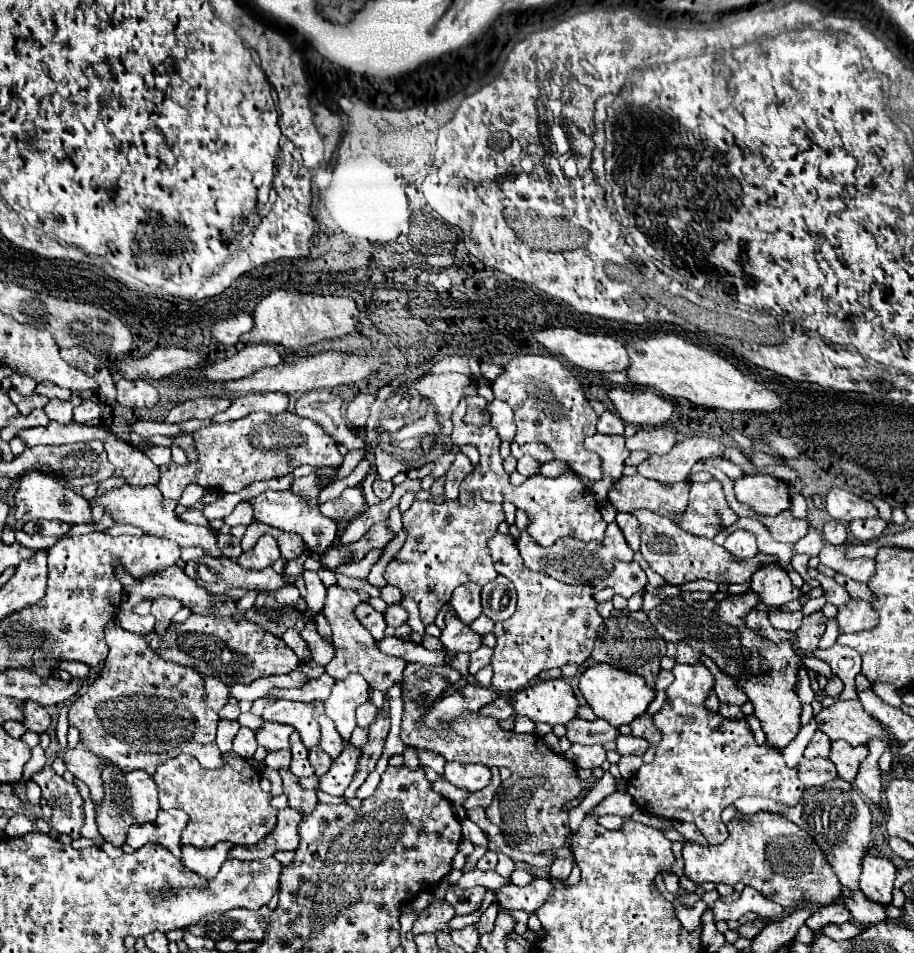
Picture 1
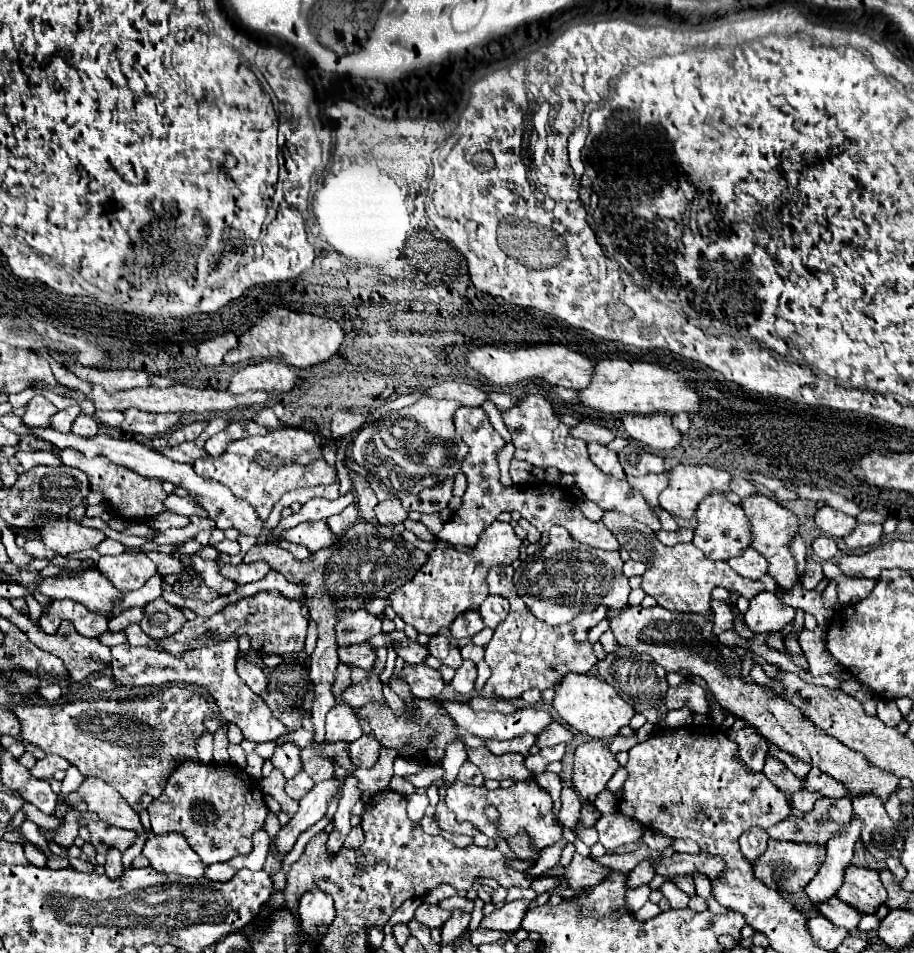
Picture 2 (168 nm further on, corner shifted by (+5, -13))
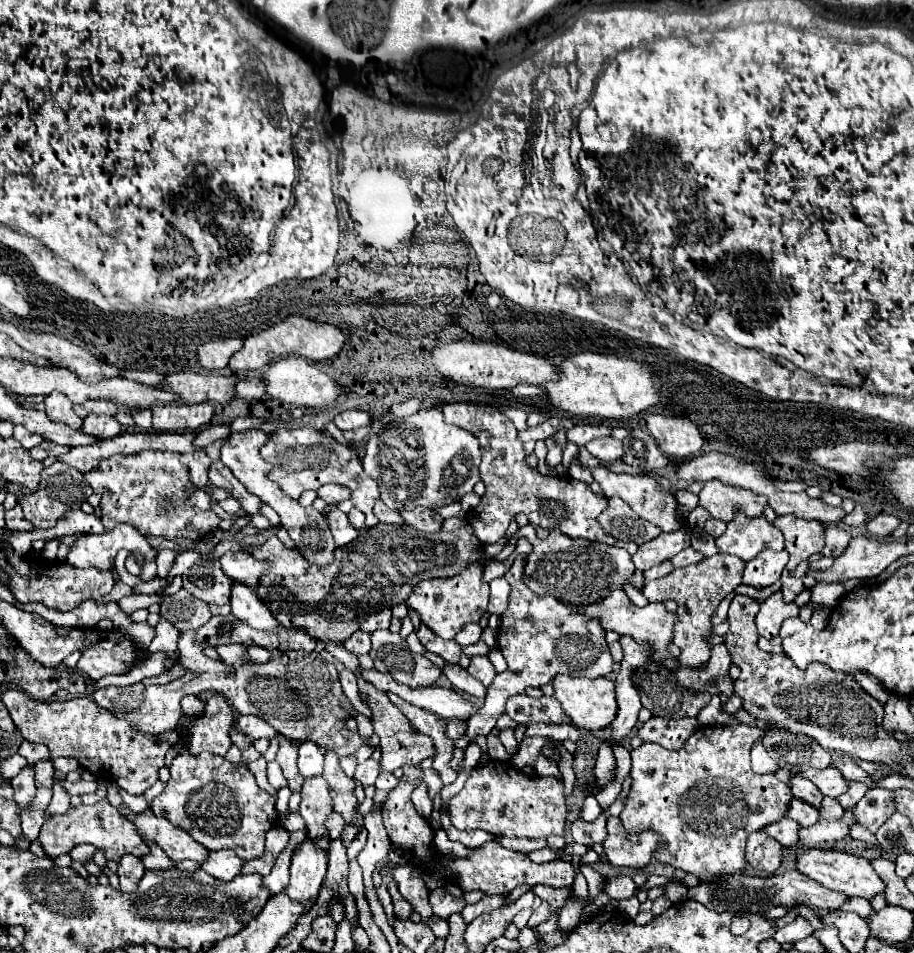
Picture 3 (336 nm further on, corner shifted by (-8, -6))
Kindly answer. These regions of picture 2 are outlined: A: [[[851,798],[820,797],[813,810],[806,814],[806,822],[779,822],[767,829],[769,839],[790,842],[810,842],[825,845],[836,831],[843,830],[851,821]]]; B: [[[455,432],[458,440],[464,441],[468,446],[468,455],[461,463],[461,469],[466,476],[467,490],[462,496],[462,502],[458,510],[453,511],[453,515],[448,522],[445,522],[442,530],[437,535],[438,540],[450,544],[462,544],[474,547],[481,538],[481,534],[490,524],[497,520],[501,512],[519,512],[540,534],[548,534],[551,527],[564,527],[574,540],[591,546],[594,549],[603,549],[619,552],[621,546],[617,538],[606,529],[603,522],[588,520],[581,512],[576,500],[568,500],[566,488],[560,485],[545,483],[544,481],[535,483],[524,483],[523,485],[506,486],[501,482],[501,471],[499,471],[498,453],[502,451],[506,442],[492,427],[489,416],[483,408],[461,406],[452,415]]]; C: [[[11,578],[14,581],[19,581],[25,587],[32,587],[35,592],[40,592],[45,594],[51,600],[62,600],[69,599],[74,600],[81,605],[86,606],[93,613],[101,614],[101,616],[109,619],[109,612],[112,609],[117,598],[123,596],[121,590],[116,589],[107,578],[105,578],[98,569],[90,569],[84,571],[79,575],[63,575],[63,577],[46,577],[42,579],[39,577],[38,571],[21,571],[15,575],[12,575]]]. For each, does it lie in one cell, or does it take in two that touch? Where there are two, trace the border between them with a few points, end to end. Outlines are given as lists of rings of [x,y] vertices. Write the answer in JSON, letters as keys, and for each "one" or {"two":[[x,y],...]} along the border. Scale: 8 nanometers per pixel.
{"A":"one","B":"one","C":"one"}

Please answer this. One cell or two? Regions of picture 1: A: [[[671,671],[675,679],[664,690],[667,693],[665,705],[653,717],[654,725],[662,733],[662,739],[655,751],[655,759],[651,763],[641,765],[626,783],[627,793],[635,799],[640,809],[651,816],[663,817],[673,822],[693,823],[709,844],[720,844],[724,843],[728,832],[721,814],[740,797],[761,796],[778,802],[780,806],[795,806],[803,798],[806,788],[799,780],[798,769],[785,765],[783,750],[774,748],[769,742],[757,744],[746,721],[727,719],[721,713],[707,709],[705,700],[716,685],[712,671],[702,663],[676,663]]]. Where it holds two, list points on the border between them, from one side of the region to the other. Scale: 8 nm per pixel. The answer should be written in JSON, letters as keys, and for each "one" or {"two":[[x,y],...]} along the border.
{"A":"one"}

